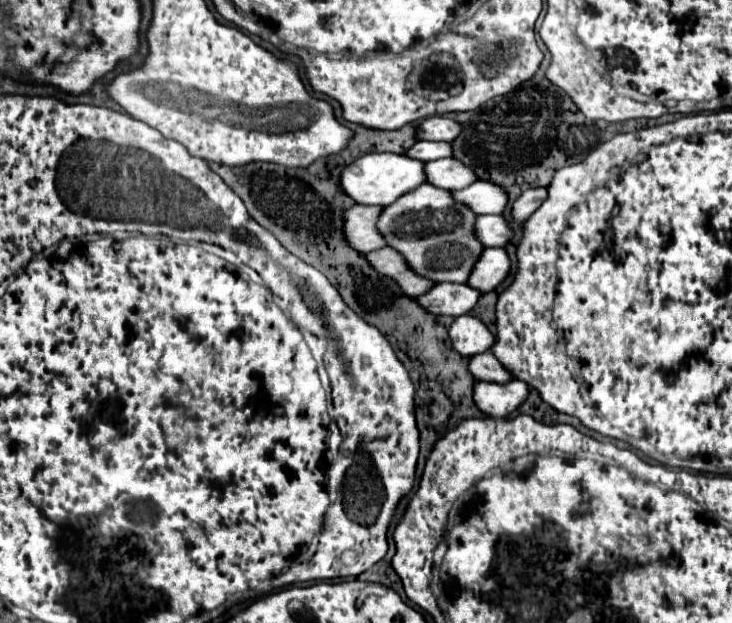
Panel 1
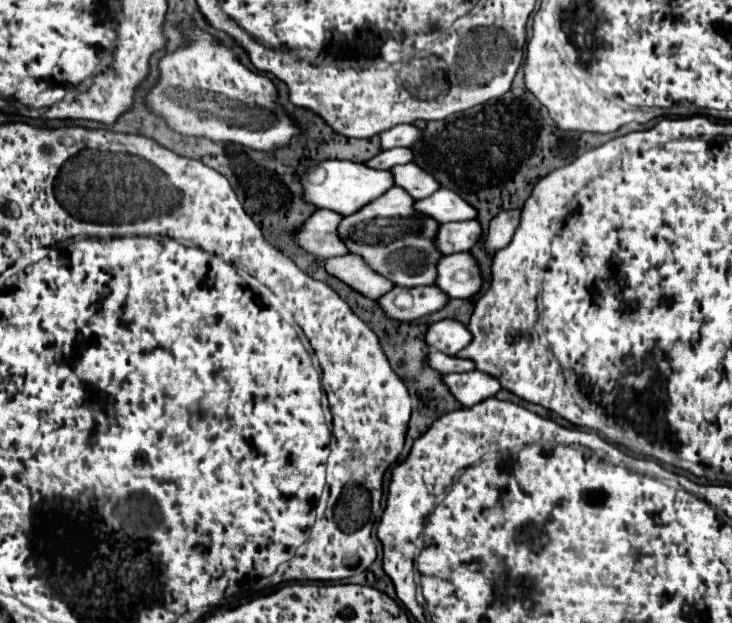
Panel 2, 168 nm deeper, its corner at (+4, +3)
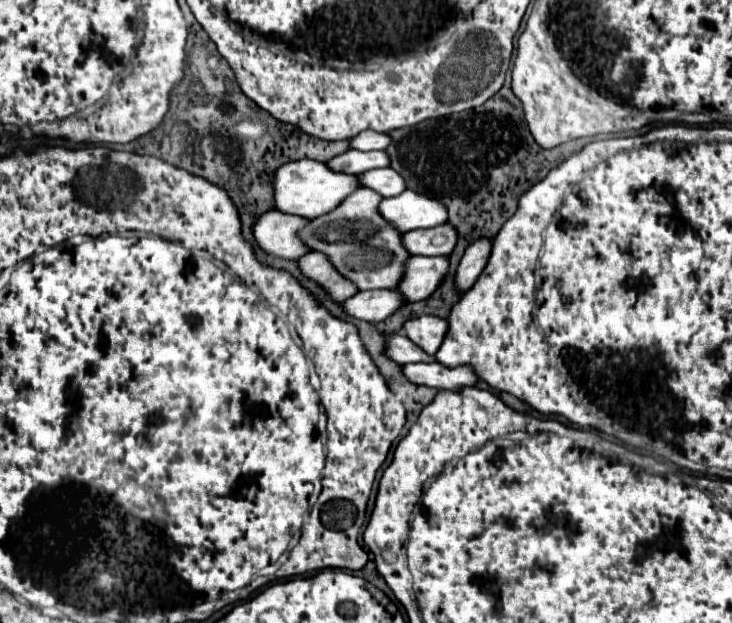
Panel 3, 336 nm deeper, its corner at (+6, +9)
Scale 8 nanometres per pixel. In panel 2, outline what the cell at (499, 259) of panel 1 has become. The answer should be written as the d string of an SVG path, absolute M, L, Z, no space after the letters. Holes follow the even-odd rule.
M471 252L443 256L437 264L437 286L451 298L471 298L483 286L483 272Z

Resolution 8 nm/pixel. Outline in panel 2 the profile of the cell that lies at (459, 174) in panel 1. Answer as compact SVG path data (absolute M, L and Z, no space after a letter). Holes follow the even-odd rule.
M415 162L395 166L395 168L391 168L391 172L395 176L395 184L405 188L415 200L427 198L427 196L431 196L431 192L441 188L441 184L435 180L435 176L431 176L429 172L423 172L423 168L417 168Z

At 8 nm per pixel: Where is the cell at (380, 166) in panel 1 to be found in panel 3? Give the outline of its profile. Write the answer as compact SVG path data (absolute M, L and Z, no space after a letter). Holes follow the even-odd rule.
M297 160L283 164L273 174L273 208L283 214L293 214L301 218L317 218L333 210L339 202L343 202L353 190L357 190L357 178L351 174L331 172L323 162L315 160Z

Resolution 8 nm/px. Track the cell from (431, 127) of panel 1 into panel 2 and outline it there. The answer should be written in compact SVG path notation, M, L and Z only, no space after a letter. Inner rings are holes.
M401 124L381 134L381 148L389 150L395 146L411 146L419 140L419 130L415 124Z

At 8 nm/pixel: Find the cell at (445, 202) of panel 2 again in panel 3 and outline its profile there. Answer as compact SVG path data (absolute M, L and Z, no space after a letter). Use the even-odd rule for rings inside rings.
M405 190L393 198L385 198L379 202L377 212L401 234L447 222L447 208L439 200L431 200L411 190Z

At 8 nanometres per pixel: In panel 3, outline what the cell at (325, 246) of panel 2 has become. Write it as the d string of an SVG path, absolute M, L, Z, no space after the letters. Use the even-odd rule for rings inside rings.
M269 210L261 214L253 226L253 238L255 244L269 256L283 258L283 260L295 260L307 252L309 248L303 246L297 232L301 226L305 226L309 220L301 216L283 214L277 210Z

